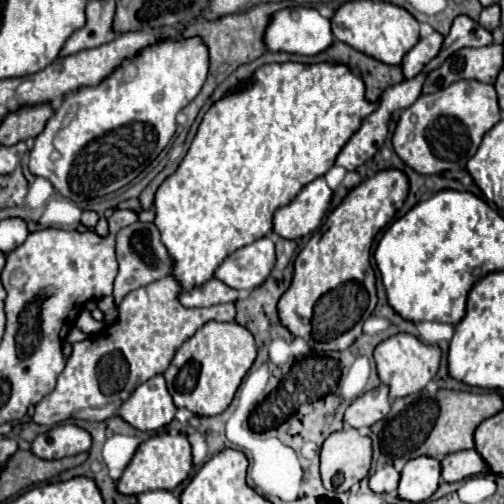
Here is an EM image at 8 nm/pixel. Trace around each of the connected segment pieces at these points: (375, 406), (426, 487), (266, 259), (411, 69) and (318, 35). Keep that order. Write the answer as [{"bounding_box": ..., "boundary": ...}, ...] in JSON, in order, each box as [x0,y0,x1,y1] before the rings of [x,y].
[{"bounding_box":[344,385,390,429],"boundary":[[[380,385],[362,397],[358,397],[344,415],[344,423],[348,427],[360,429],[360,427],[372,427],[376,421],[384,419],[390,411],[390,397],[388,397],[388,387]]]},{"bounding_box":[398,457,440,503],"boundary":[[[432,457],[408,461],[400,473],[398,497],[410,503],[422,503],[434,495],[440,481],[440,463]]]},{"bounding_box":[216,237,274,289],"boundary":[[[262,237],[226,257],[216,269],[216,279],[234,289],[256,289],[268,279],[274,263],[274,241]]]},{"bounding_box":[402,33,444,79],"boundary":[[[432,33],[430,37],[426,39],[420,39],[406,55],[404,55],[404,61],[402,61],[402,71],[404,71],[404,77],[406,79],[412,79],[416,77],[424,65],[428,65],[440,51],[442,47],[442,41],[444,41],[444,35],[440,33]]]},{"bounding_box":[266,5,334,55],"boundary":[[[302,5],[274,13],[272,23],[266,29],[266,47],[272,51],[286,51],[296,55],[318,55],[324,49],[328,49],[332,41],[334,41],[334,35],[332,35],[330,19],[324,19],[316,9],[302,7]]]}]

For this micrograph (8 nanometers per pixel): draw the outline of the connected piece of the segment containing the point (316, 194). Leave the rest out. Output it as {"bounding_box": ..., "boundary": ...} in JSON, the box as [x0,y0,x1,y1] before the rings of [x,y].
{"bounding_box":[274,177,332,239],"boundary":[[[324,177],[310,181],[292,203],[274,213],[274,233],[284,239],[298,239],[310,235],[312,223],[320,223],[330,207],[332,189]]]}

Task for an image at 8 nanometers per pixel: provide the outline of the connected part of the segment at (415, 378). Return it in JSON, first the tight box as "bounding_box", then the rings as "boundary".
{"bounding_box":[374,333,440,399],"boundary":[[[398,333],[398,335],[384,339],[374,349],[374,361],[376,361],[380,381],[390,387],[390,397],[392,399],[408,397],[412,393],[422,391],[426,387],[426,383],[436,375],[438,365],[440,365],[440,347],[426,345],[410,333]]]}

